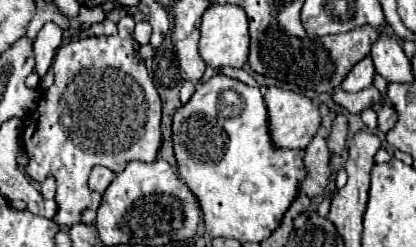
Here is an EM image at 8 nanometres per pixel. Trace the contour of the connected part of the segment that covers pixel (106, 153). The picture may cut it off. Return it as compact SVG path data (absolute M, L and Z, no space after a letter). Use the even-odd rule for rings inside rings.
M123 16L119 20L119 34L117 36L97 36L97 38L83 38L69 44L63 44L53 60L55 82L45 92L37 108L37 126L31 136L23 138L23 146L29 156L29 164L25 172L33 182L43 182L45 178L53 176L57 182L57 216L53 218L57 224L77 224L81 222L81 212L87 208L99 208L102 195L89 189L88 179L95 166L105 166L115 174L125 168L131 160L153 162L159 154L161 146L161 98L145 62L139 58L139 44L133 38L135 20L133 16ZM141 94L147 102L147 120L143 126L141 138Z

